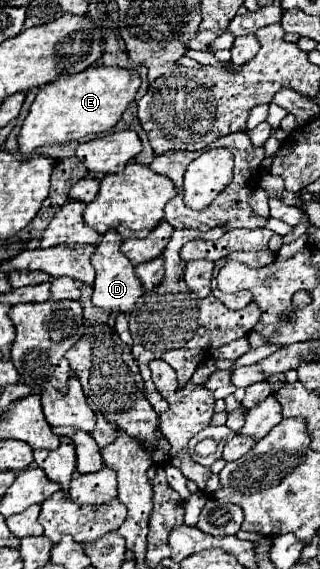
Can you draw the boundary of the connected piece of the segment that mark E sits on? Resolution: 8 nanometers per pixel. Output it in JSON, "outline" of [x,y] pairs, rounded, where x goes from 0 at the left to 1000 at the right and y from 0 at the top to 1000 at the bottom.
{"outline":[[[281,118],[219,135],[181,135],[131,153],[113,167],[75,220],[56,237],[56,262],[69,276],[94,276],[106,262],[163,251],[250,248],[275,237],[344,230],[381,206],[400,181],[438,153],[438,135],[419,125],[375,118]]]}

